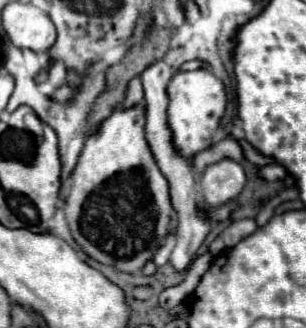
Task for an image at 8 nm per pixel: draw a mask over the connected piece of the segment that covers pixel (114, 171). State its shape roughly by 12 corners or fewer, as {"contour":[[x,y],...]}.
{"contour":[[145,110],[83,146],[65,220],[93,260],[137,272],[169,234]]}

